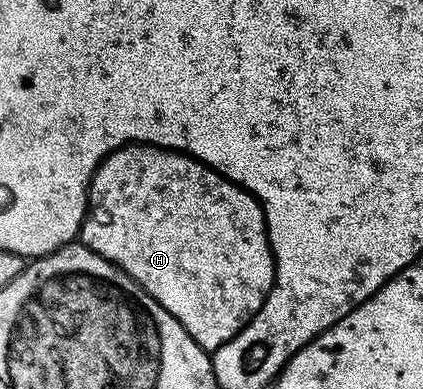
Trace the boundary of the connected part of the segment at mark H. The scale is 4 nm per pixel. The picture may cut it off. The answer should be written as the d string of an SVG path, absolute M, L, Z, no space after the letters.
M128 143L126 147L119 147L104 157L91 179L91 189L87 192L87 215L77 239L84 247L93 249L93 253L116 263L126 275L133 277L133 281L137 281L137 285L141 285L141 289L145 289L145 293L149 293L153 301L162 305L186 329L189 337L193 337L193 341L197 341L197 345L208 353L213 353L218 347L228 343L259 312L275 283L275 259L271 255L265 213L258 199L244 187L239 187L225 176L218 175L211 167L206 167L199 159L184 155L182 151L153 147L150 143Z

